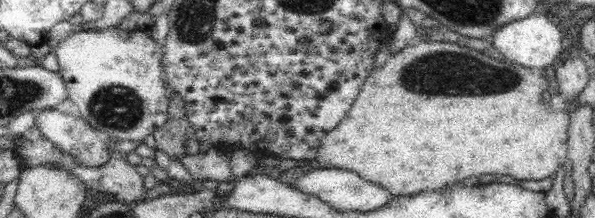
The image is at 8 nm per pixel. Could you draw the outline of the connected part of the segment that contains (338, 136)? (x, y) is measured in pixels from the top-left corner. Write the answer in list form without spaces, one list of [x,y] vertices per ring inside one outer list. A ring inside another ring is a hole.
[[[422,39],[416,44],[413,42],[404,46],[402,50],[394,52],[390,58],[374,68],[365,81],[361,84],[361,91],[354,98],[350,110],[341,122],[330,133],[325,135],[314,158],[316,166],[320,169],[344,169],[351,170],[364,180],[374,182],[383,189],[388,190],[394,197],[410,197],[422,193],[424,190],[438,190],[446,184],[454,184],[462,178],[476,176],[476,174],[500,174],[500,176],[512,176],[518,180],[544,180],[568,162],[566,159],[566,143],[569,138],[569,114],[554,110],[550,107],[548,96],[551,93],[548,80],[542,76],[532,74],[530,69],[509,61],[486,56],[477,50],[454,44],[428,39]]]

